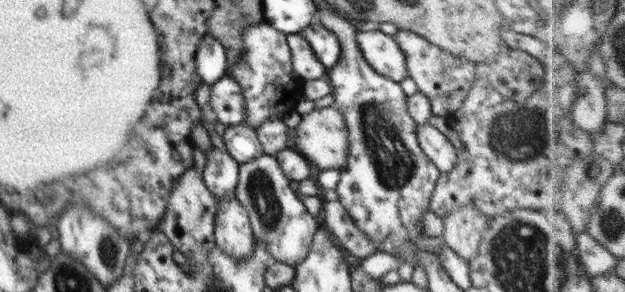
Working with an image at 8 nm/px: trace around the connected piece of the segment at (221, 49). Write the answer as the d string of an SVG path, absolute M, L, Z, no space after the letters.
M207 33L195 52L195 67L199 77L207 84L213 84L227 75L225 46L214 36Z

